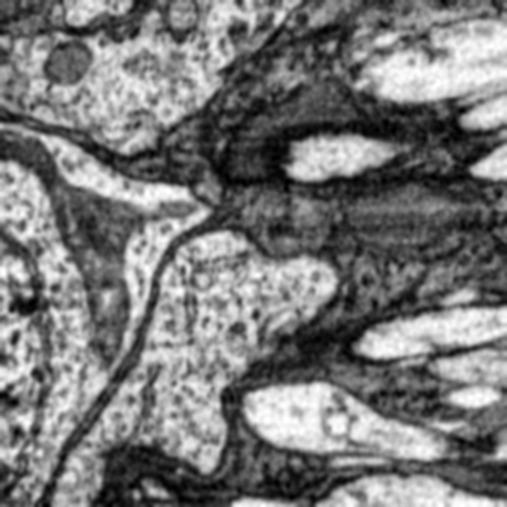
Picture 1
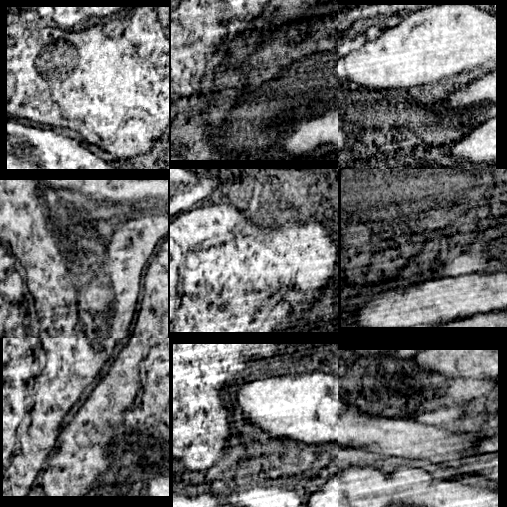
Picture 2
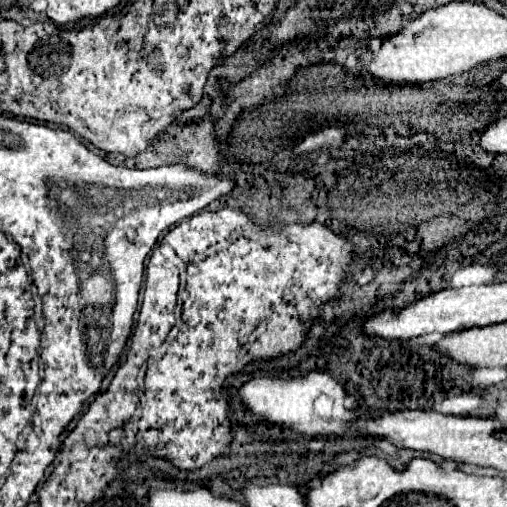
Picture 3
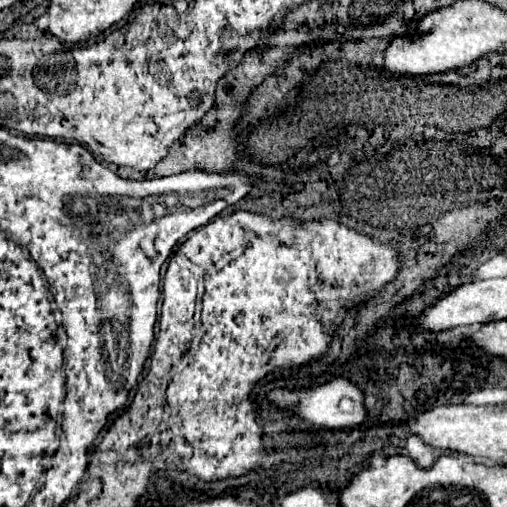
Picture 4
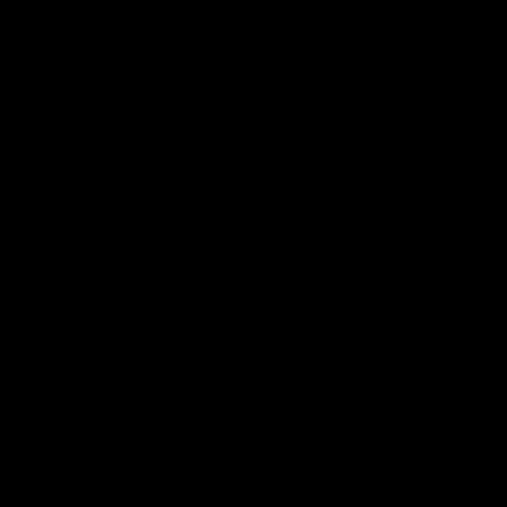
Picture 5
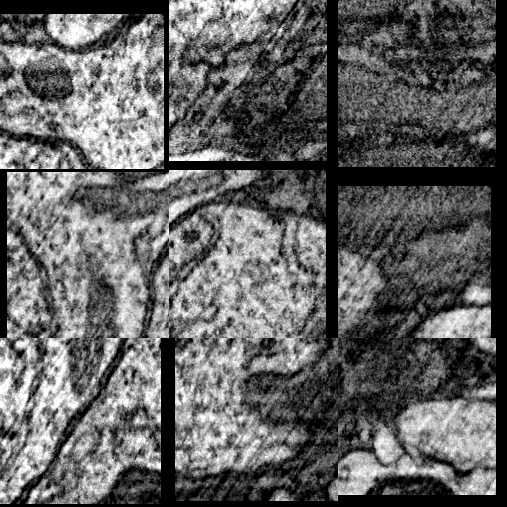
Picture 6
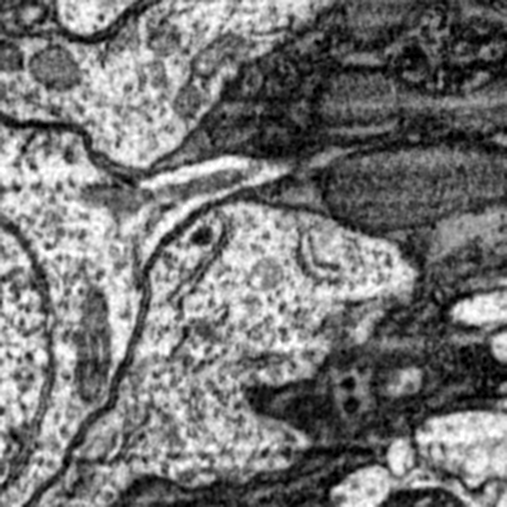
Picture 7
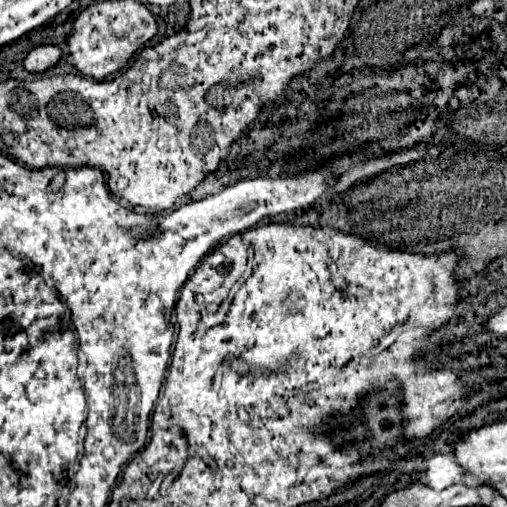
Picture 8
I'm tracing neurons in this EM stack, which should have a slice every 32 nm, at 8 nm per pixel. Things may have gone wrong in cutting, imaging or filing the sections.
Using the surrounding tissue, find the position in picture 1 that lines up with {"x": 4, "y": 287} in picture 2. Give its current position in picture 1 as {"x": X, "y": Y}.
{"x": 18, "y": 288}

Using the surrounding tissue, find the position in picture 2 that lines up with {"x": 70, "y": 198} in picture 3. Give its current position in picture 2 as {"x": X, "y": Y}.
{"x": 68, "y": 208}

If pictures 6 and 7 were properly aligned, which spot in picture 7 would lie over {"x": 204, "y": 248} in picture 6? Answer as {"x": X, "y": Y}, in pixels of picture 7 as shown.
{"x": 216, "y": 248}

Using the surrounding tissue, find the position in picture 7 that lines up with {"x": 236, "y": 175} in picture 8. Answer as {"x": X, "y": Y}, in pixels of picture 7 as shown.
{"x": 218, "y": 145}

